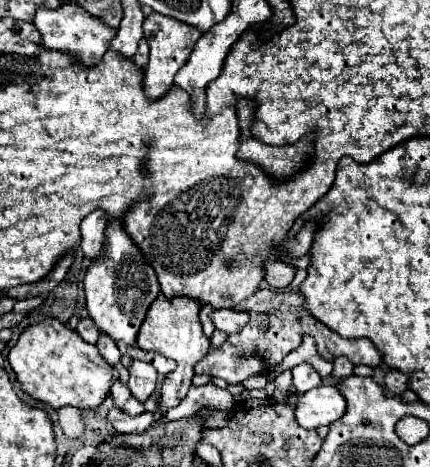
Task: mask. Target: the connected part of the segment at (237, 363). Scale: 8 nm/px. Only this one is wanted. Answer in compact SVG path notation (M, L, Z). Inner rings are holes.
M270 288L258 290L252 298L240 304L240 310L248 312L250 322L242 328L240 334L228 336L228 340L220 348L210 350L206 358L196 364L196 374L220 376L228 384L240 384L250 376L258 376L274 370L292 350L296 350L302 344L304 334L314 336L318 354L330 362L338 356L348 356L350 362L366 364L366 366L378 366L382 362L378 348L370 340L366 338L346 340L338 336L326 324L310 316L310 312L304 308L304 300L306 298L300 292L292 292L292 290L270 290Z

